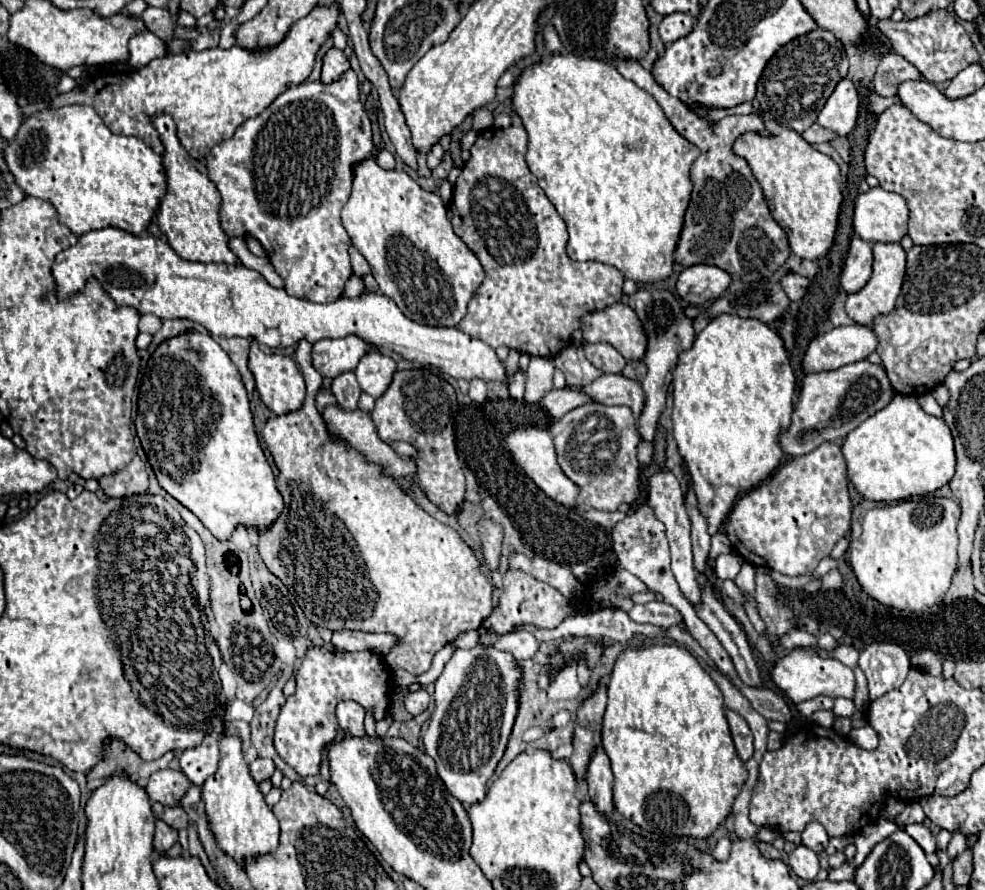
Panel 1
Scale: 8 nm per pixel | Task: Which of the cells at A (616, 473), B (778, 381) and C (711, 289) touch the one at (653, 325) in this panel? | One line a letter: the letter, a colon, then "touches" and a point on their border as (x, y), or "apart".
A: touches (637, 429)
B: touches (677, 359)
C: touches (681, 299)

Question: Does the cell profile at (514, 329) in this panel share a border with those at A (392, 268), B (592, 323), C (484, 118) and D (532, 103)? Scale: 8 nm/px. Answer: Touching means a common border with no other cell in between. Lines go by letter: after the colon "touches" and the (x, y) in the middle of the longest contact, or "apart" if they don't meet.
A: touches (480, 264)
B: touches (595, 309)
C: touches (485, 128)
D: touches (560, 215)

